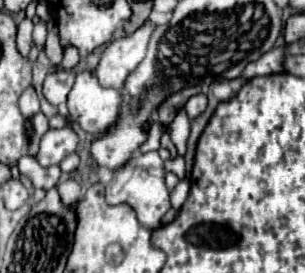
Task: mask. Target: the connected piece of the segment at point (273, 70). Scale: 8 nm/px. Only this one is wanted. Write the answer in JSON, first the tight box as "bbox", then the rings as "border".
{"bbox":[244,48,286,78],"border":[[[274,48],[266,54],[262,54],[258,60],[250,62],[244,70],[244,78],[254,78],[254,76],[268,76],[268,74],[280,74],[284,72],[284,60],[286,60],[286,50],[284,48]]]}

